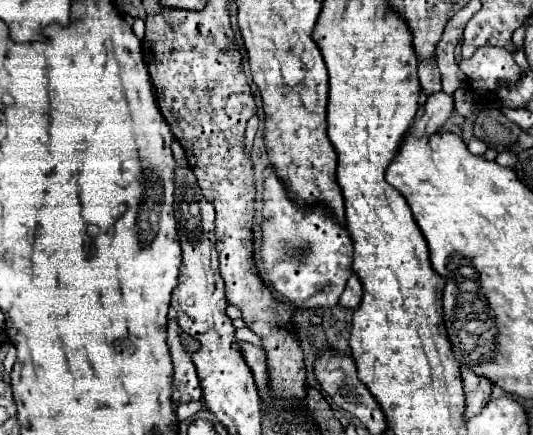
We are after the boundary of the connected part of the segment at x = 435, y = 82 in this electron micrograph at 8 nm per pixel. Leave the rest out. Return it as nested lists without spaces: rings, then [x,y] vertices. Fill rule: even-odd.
[[[422,60],[418,66],[418,76],[420,76],[420,84],[426,94],[434,94],[434,92],[442,90],[440,72],[438,72],[438,66],[434,60]]]

